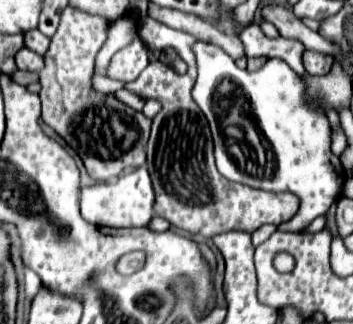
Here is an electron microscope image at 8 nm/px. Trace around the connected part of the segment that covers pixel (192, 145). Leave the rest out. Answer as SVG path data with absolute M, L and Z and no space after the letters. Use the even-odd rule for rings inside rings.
M144 18L138 32L144 42L172 46L188 64L188 72L180 76L162 62L150 62L136 80L124 84L126 90L138 94L140 98L152 98L162 104L160 112L152 120L146 162L152 186L156 190L154 214L166 218L176 228L188 230L192 234L202 234L206 238L230 230L254 232L262 224L278 226L282 222L288 222L298 212L298 198L294 194L256 190L238 182L230 182L216 170L208 122L190 94L196 82L196 60L190 46L196 42L196 38L182 30L168 28L154 18Z

